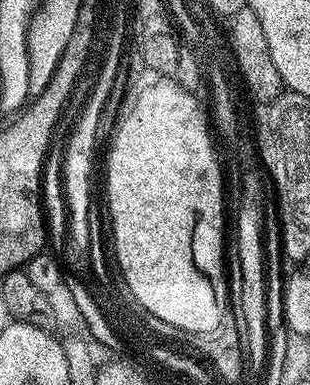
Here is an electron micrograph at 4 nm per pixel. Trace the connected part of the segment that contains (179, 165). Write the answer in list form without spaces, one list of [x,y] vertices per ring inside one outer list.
[[[158,80],[155,86],[141,90],[137,91],[138,99],[134,103],[133,101],[129,103],[130,111],[127,114],[125,111],[121,115],[113,131],[115,132],[114,143],[110,146],[110,163],[106,166],[106,198],[110,201],[110,226],[114,229],[114,254],[118,257],[117,269],[128,282],[128,287],[136,296],[136,300],[148,312],[166,320],[168,324],[185,327],[185,330],[193,336],[210,336],[218,330],[217,326],[226,318],[228,298],[218,298],[218,290],[228,290],[228,274],[214,274],[212,270],[214,266],[214,178],[216,178],[216,169],[214,158],[208,152],[204,123],[200,120],[203,108],[194,95],[174,80]]]

